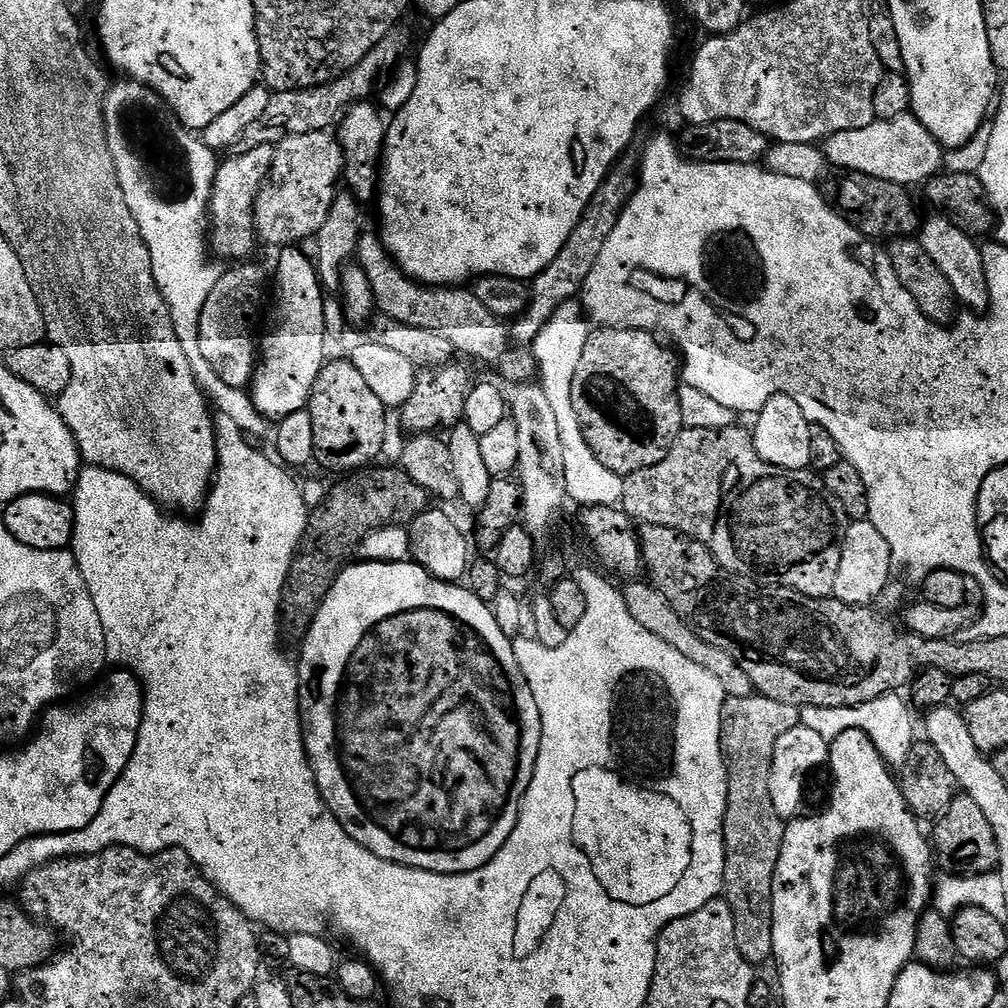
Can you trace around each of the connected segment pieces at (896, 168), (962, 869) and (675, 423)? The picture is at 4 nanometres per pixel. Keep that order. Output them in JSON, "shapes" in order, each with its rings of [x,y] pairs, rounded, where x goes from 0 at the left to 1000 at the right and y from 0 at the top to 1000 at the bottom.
{"shapes":[[[[904,113],[882,119],[870,117],[863,125],[855,125],[855,129],[835,129],[835,133],[816,140],[815,146],[826,168],[863,173],[898,185],[916,184],[937,166],[938,148]]],[[[959,788],[949,789],[942,800],[928,814],[929,826],[924,826],[928,848],[938,857],[941,866],[949,869],[972,869],[976,865],[988,865],[991,855],[990,834],[981,813],[966,793]]],[[[592,324],[584,332],[581,347],[577,347],[577,359],[573,359],[567,388],[575,424],[579,426],[579,434],[588,450],[606,468],[618,473],[629,470],[629,466],[653,462],[653,458],[665,450],[669,438],[680,426],[675,402],[676,382],[676,358],[654,332],[640,329],[637,325]]]]}

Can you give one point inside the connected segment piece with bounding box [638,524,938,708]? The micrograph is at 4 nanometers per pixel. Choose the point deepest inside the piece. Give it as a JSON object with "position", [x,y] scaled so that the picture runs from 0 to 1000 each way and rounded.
{"position":[808,648]}

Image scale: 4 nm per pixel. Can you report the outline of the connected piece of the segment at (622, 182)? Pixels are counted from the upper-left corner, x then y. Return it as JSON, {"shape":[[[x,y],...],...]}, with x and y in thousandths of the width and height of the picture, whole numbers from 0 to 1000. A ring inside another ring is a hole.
{"shape":[[[612,165],[603,172],[597,185],[593,185],[593,192],[589,192],[585,204],[579,209],[579,214],[573,220],[562,244],[554,252],[554,256],[550,256],[550,260],[546,260],[546,264],[542,264],[542,268],[538,268],[535,274],[527,279],[526,305],[517,313],[511,314],[506,325],[513,342],[531,342],[534,331],[546,319],[554,304],[558,304],[563,298],[572,297],[578,291],[581,276],[585,276],[585,268],[589,268],[589,260],[593,260],[597,244],[601,244],[605,232],[609,232],[609,224],[613,224],[613,216],[630,192],[632,182],[633,171],[630,166]]]}

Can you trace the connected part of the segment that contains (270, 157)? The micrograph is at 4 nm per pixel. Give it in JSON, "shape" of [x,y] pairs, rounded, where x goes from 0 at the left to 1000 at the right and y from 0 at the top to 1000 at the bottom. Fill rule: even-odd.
{"shape":[[[268,142],[258,143],[255,147],[246,147],[243,151],[235,150],[235,155],[227,154],[217,164],[214,170],[214,180],[212,181],[210,198],[208,205],[208,246],[212,251],[223,254],[224,257],[230,258],[226,260],[238,260],[250,250],[250,245],[256,242],[256,231],[252,221],[252,203],[256,198],[256,191],[261,188],[264,177],[270,174],[270,166],[272,165],[272,157],[274,156],[274,148]]]}

